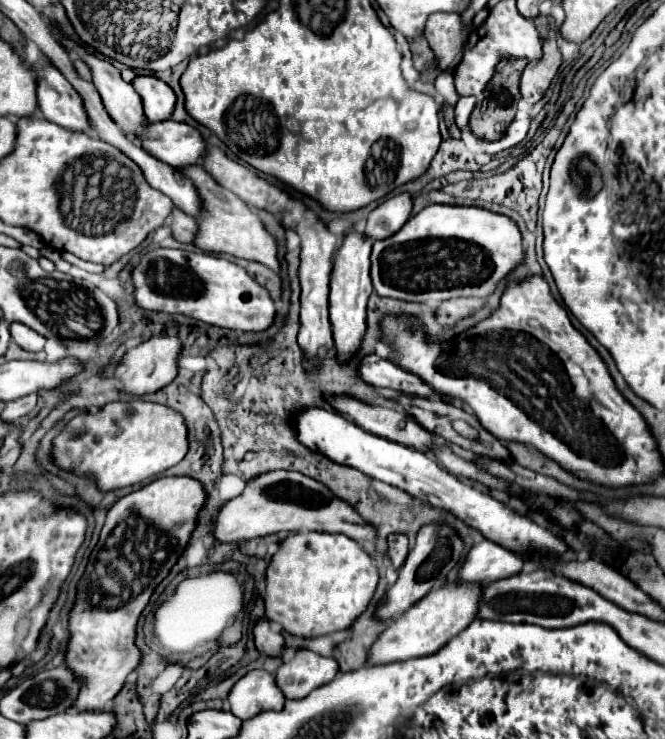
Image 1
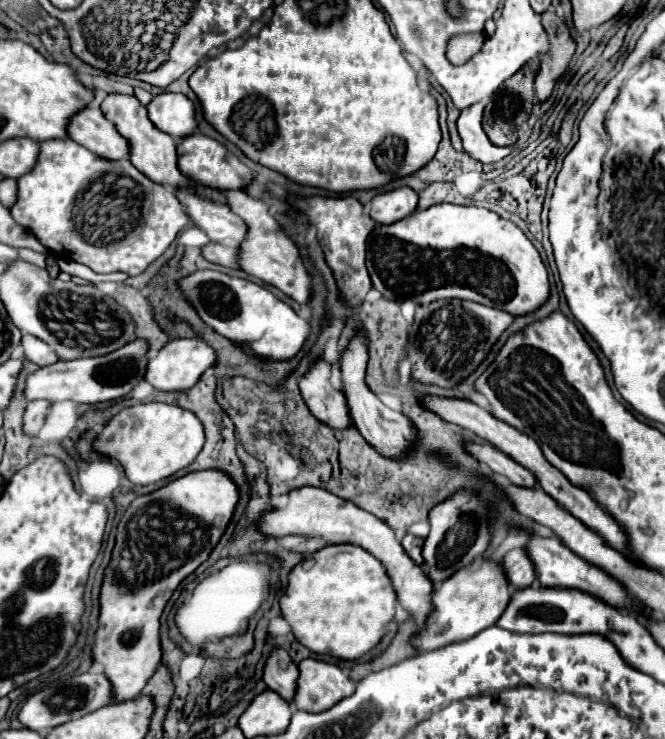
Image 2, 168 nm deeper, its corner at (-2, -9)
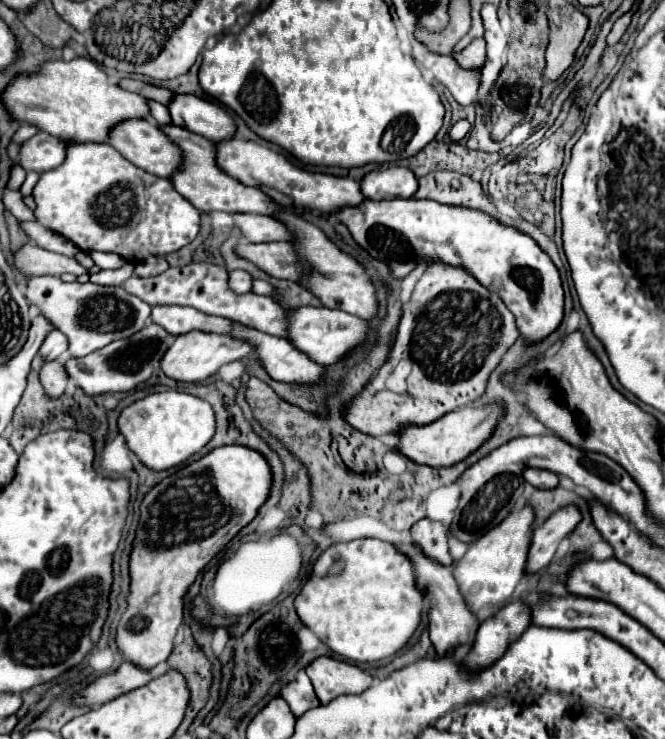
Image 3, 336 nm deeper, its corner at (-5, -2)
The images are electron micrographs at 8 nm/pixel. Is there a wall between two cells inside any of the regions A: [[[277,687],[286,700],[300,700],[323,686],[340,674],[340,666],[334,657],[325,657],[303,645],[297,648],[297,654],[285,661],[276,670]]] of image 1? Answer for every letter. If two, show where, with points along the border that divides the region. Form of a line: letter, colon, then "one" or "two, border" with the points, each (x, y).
A: one

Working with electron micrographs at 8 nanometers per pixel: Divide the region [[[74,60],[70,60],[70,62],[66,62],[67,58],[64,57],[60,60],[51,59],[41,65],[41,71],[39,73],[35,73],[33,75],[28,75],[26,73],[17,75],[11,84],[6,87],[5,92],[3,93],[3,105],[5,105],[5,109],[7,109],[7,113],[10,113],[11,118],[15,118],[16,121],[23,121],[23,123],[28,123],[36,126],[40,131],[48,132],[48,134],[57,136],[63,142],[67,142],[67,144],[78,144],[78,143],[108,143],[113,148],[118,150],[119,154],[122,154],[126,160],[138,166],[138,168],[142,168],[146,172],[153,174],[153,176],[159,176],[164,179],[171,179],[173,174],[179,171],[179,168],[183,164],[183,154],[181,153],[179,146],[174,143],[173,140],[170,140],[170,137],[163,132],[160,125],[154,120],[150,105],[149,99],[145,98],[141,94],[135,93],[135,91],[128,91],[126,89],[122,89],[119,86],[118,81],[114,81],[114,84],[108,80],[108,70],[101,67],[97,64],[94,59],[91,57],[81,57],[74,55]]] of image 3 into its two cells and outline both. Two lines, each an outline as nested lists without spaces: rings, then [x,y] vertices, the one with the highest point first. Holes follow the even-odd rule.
[[[74,55],[74,60],[66,62],[64,57],[60,60],[51,59],[41,65],[41,71],[33,75],[26,73],[17,75],[3,93],[3,105],[10,113],[11,118],[36,126],[40,131],[57,136],[67,144],[78,143],[107,143],[109,134],[121,123],[131,119],[149,119],[152,116],[149,99],[135,91],[128,91],[108,80],[108,70],[97,64],[91,57]]]
[[[153,116],[149,119],[131,119],[121,123],[111,131],[107,143],[138,168],[160,178],[171,179],[183,164],[183,154],[179,146],[163,132]]]

